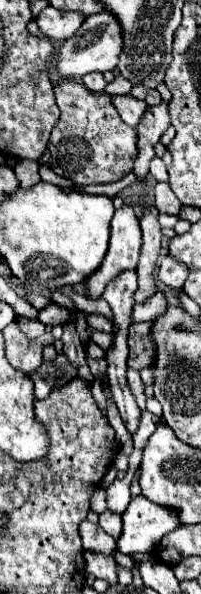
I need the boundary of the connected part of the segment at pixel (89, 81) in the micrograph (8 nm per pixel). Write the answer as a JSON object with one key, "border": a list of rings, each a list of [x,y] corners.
{"border":[[[88,73],[86,77],[82,77],[82,83],[84,83],[86,89],[90,89],[90,91],[104,91],[104,87],[108,85],[102,73]]]}

